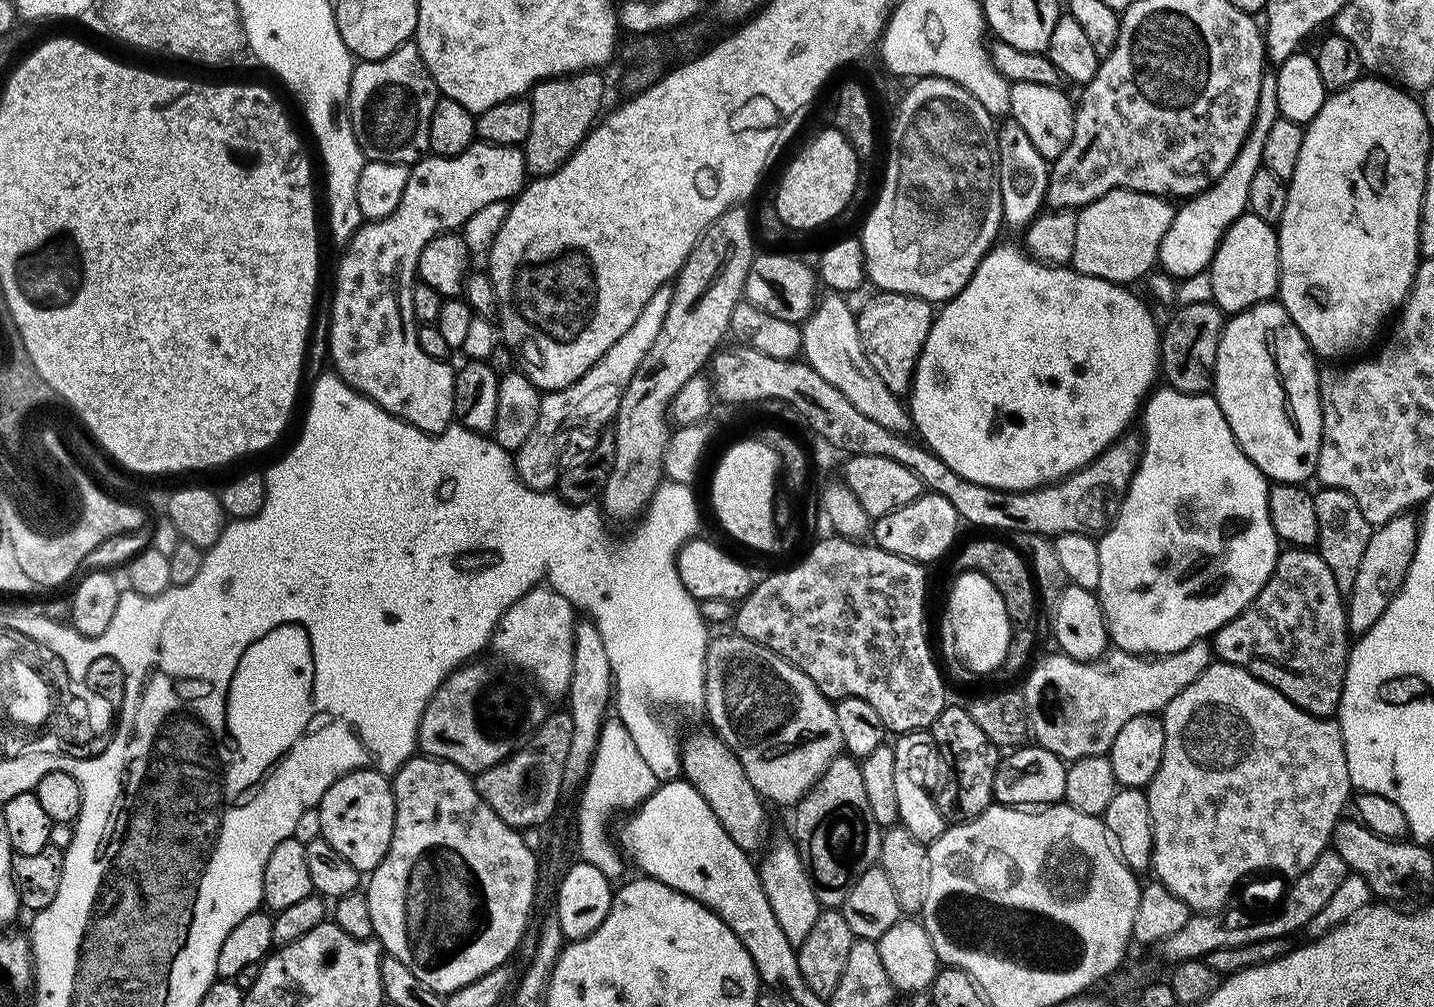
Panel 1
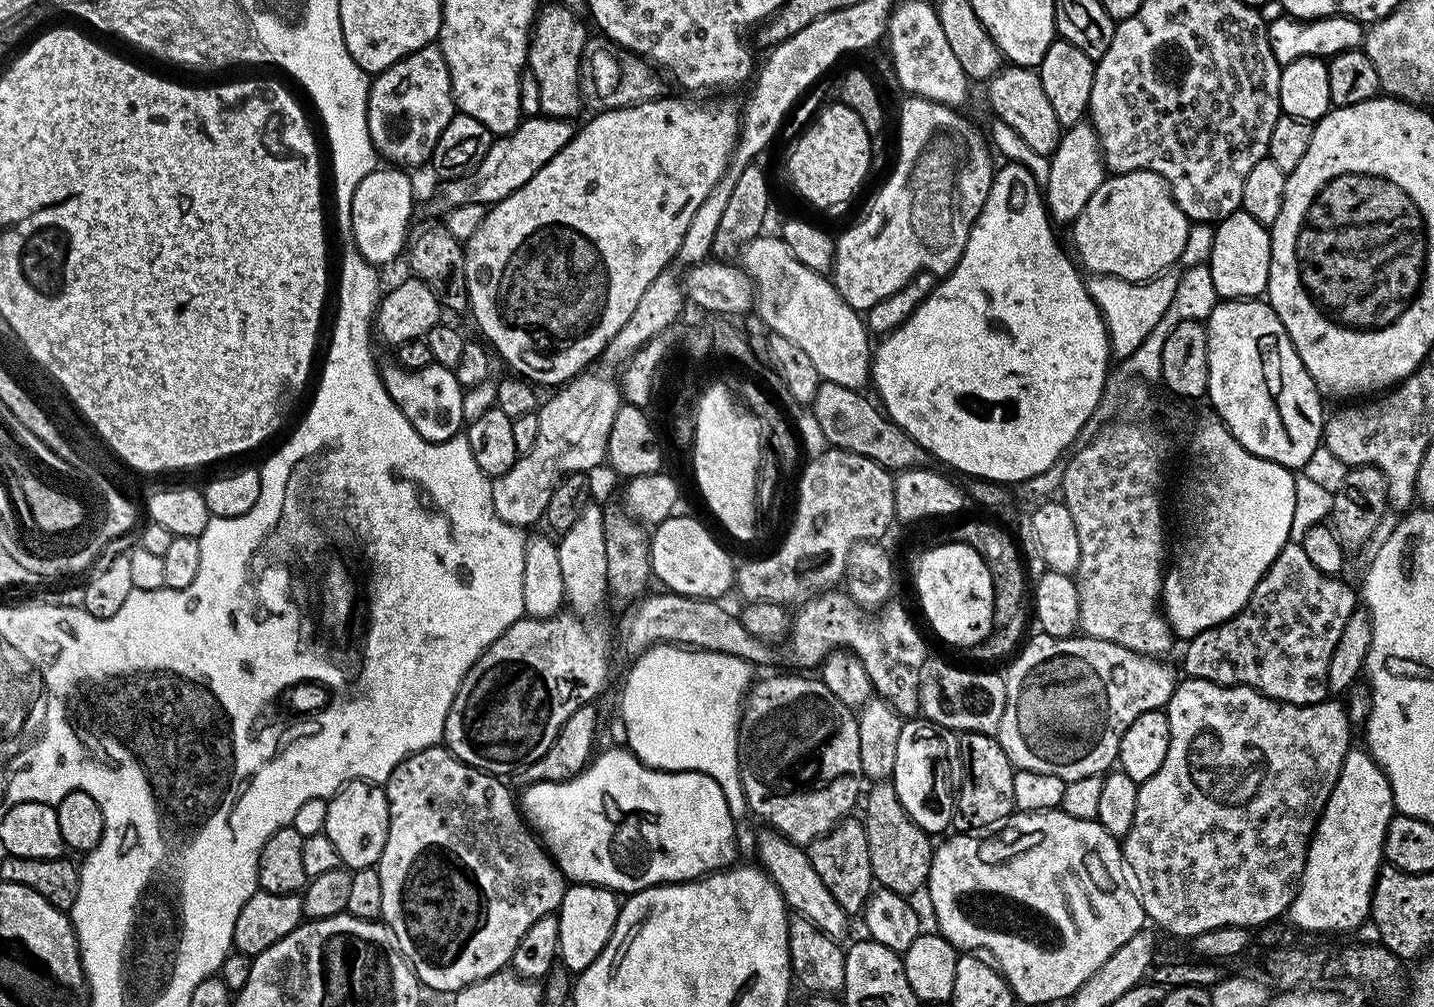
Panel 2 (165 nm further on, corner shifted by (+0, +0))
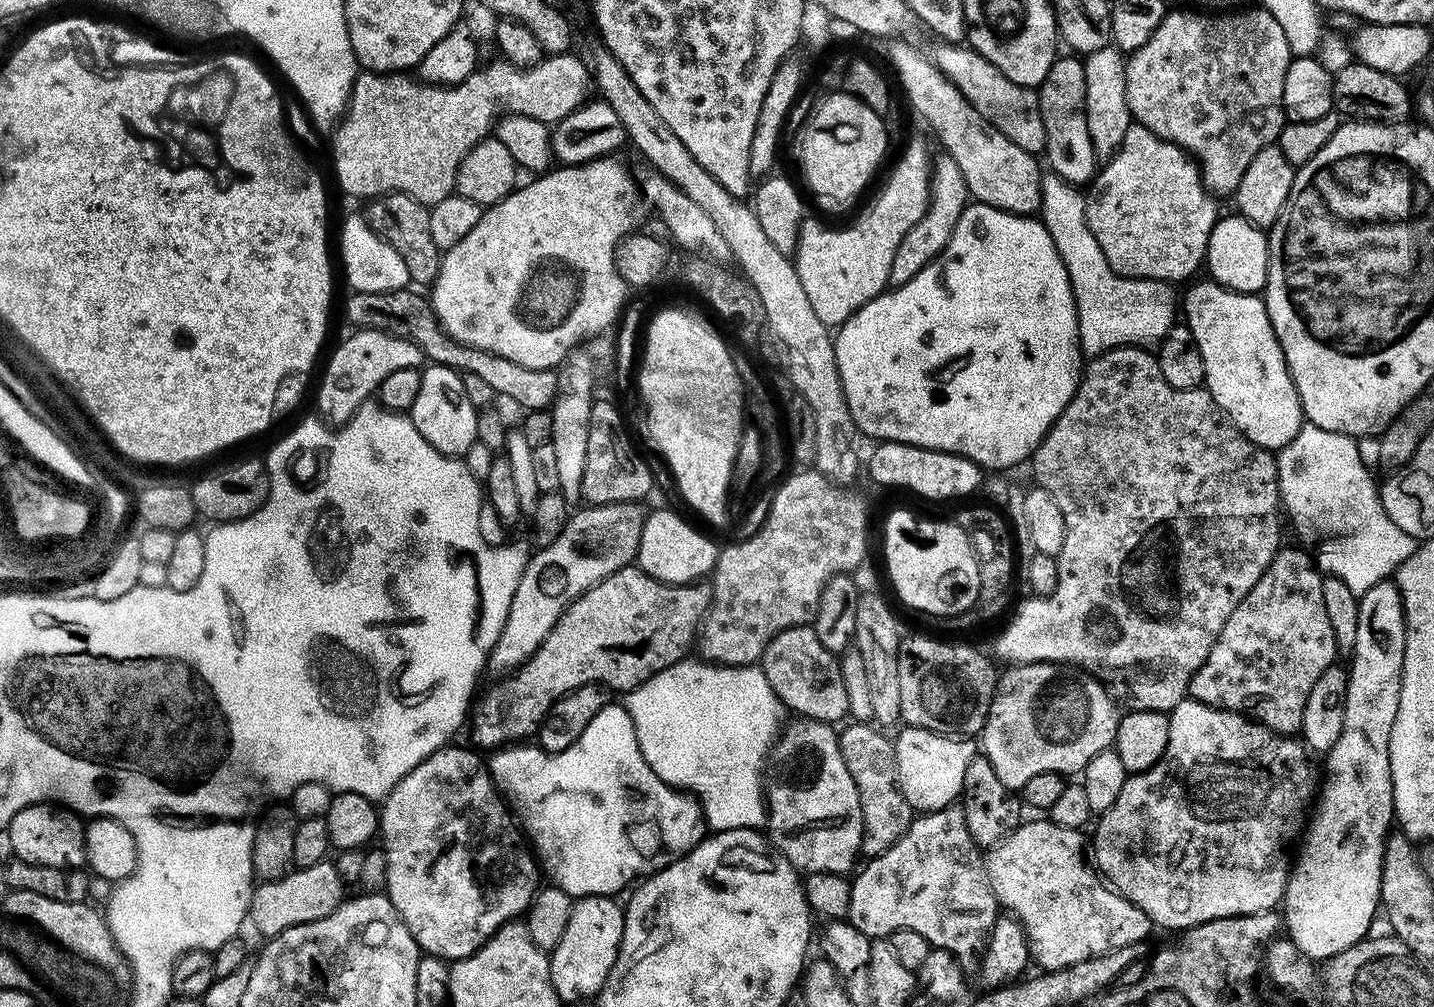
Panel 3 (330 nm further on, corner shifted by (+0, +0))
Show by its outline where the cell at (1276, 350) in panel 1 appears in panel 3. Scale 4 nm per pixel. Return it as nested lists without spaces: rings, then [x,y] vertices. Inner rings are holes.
[[[1205,278],[1201,284],[1194,285],[1185,294],[1184,304],[1182,300],[1182,316],[1188,329],[1194,334],[1194,342],[1198,342],[1198,350],[1202,350],[1204,384],[1212,395],[1212,401],[1250,442],[1269,450],[1286,447],[1305,423],[1304,411],[1263,299],[1256,294],[1232,292]]]

